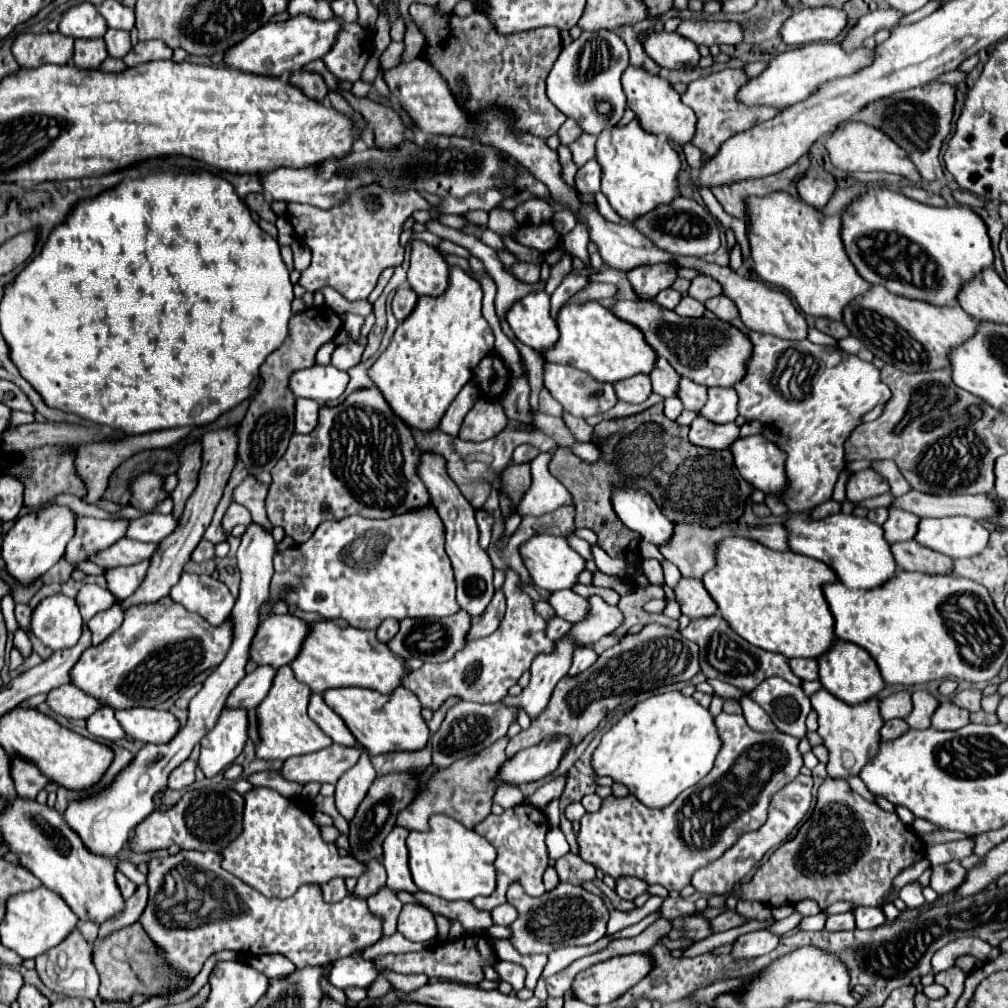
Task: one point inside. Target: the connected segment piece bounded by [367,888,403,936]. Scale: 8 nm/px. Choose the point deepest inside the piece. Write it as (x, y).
(384, 903)

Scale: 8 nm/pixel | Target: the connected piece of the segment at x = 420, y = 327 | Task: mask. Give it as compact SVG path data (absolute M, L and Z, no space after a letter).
M459 266L449 268L449 288L443 296L421 296L413 314L401 322L387 350L371 366L369 376L383 392L393 412L411 428L437 428L443 412L459 390L473 378L471 372L495 348L495 336L481 314L483 290Z

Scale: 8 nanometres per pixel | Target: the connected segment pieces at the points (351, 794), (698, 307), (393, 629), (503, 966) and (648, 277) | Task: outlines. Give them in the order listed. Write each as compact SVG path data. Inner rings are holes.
M357 744L355 748L361 750L361 756L355 766L351 766L339 780L337 780L337 790L335 790L335 806L341 816L347 820L353 818L359 802L365 798L369 786L377 778L377 772L367 756L367 752Z
M685 296L685 298L681 298L681 302L677 304L675 312L681 314L681 316L703 316L705 306L703 306L703 302L699 302L699 300L691 298L691 296Z
M383 620L383 624L377 628L377 638L381 642L387 642L391 640L399 630L399 622L397 620Z
M499 962L499 966L495 966L495 970L499 972L501 980L509 982L513 986L515 992L519 992L523 988L523 982L525 982L525 968L515 964L515 962Z
M649 264L643 268L633 268L627 276L637 296L651 300L677 280L677 272L679 268L675 268L675 264Z

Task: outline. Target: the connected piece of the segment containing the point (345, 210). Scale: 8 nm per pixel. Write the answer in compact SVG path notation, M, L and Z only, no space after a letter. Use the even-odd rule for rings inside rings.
M381 186L359 188L345 204L331 210L321 210L311 204L289 204L289 222L297 238L313 252L311 266L301 272L299 284L309 292L331 286L351 302L365 300L375 288L379 274L403 262L399 236L403 222L413 210L429 210L429 204L419 192L397 194Z

